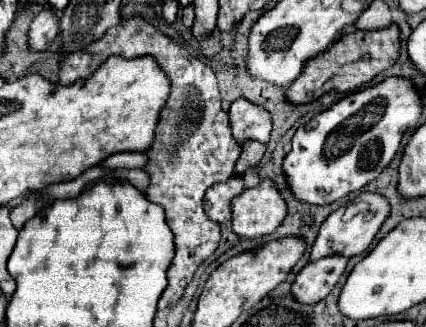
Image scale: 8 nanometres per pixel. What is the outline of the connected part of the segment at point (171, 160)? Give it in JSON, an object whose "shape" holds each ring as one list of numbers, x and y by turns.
{"shape":[[133,16,129,20,123,20,119,26,109,28,107,34,101,40,93,42,87,50,65,56,59,72,59,82,63,86,69,86,77,80,85,80,109,56,115,54,125,58,151,56,171,82,171,92,167,104,161,110,155,140,143,152,149,158,143,166,143,170,149,174,149,188,145,190,145,198,165,210,165,220,175,236,175,258,167,268,167,288,157,304,159,310,165,310,183,296,183,290,193,278,197,266,219,246,221,228,219,224,207,220,203,212,203,196,209,186,233,176,241,148,233,140,229,116,221,108,215,72,201,60,193,58,183,46,163,36,161,32,155,32,155,28,141,16]]}

